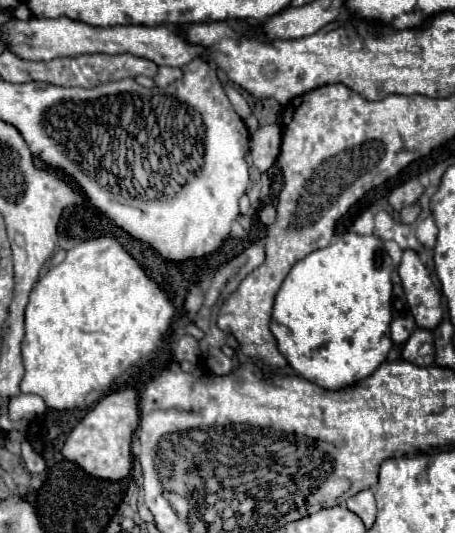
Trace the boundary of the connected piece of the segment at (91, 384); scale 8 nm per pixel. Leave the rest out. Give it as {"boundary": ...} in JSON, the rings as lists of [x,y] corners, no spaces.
{"boundary":[[[96,238],[76,244],[66,258],[48,270],[30,292],[26,306],[26,336],[22,340],[24,380],[22,394],[40,396],[52,410],[82,406],[92,392],[106,392],[128,368],[146,358],[166,334],[176,308],[168,296],[152,282],[138,262],[124,252],[114,238]]]}

